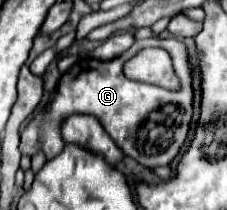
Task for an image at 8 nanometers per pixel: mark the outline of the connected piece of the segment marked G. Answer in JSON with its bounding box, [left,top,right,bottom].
[20,38,192,168]

